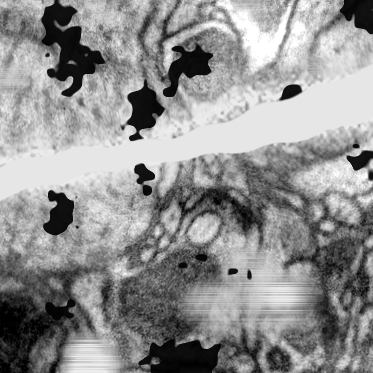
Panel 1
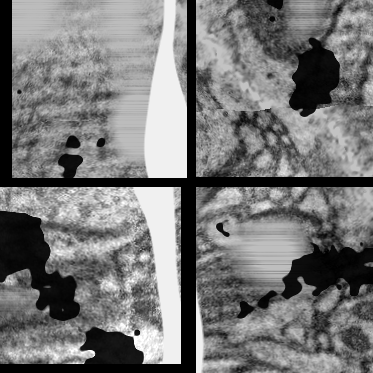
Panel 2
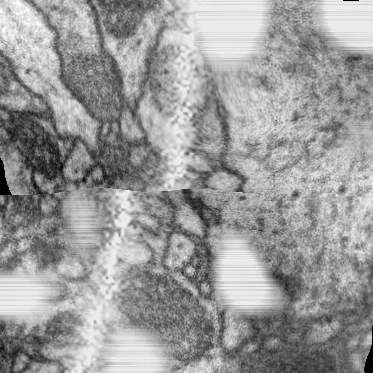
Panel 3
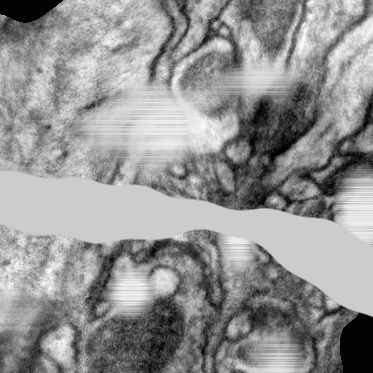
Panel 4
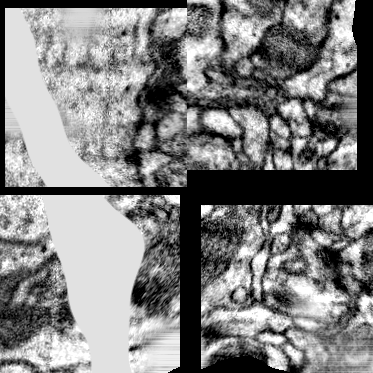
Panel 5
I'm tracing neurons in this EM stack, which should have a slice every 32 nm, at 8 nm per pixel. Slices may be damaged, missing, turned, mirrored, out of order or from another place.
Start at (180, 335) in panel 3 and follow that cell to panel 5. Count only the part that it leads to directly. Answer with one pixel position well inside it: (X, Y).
(215, 260)

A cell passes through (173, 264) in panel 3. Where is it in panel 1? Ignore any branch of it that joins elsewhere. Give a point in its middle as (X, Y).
(171, 213)

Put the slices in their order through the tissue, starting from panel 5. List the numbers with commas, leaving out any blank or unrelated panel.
5, 2, 3, 4, 1

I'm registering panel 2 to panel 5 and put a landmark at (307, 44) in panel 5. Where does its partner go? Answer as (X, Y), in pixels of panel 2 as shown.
(351, 89)

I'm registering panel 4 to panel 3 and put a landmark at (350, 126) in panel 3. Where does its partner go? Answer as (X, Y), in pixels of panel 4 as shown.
(22, 116)

